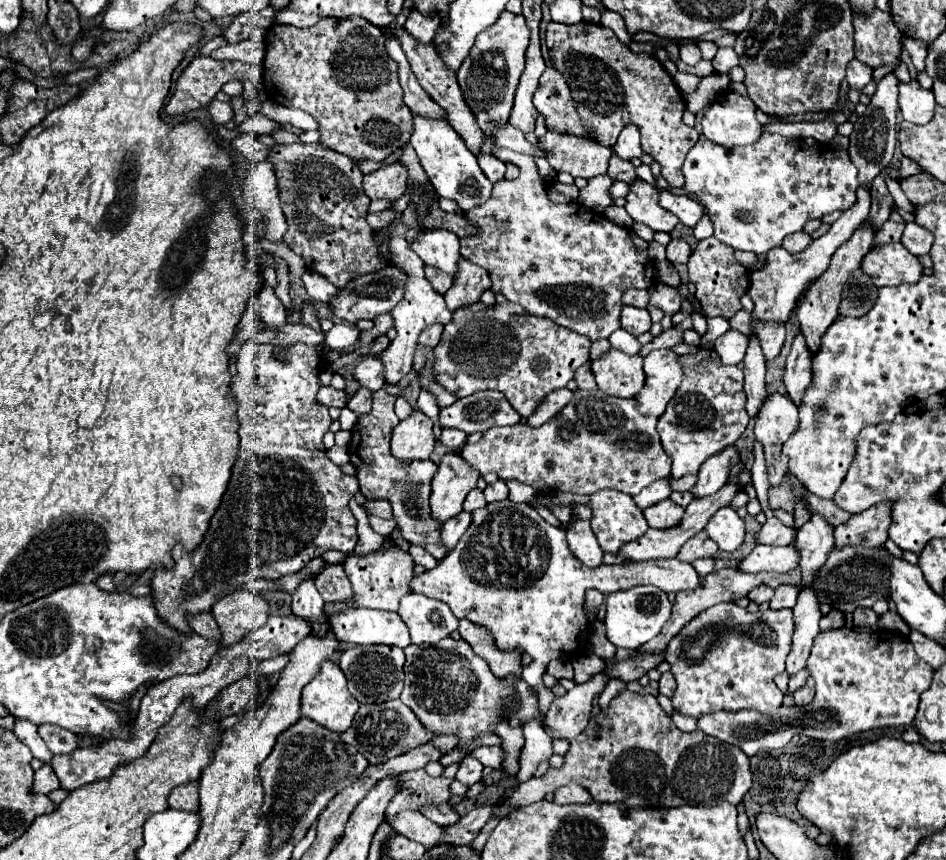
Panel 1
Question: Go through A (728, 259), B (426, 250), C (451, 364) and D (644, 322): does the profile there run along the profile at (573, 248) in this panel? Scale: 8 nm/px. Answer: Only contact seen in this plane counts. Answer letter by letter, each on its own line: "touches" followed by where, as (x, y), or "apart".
A: apart
B: touches (460, 247)
C: touches (549, 319)
D: touches (620, 315)

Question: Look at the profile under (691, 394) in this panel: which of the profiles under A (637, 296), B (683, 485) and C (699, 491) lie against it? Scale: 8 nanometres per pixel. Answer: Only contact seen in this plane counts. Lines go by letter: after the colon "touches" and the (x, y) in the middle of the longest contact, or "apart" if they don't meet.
A: apart
B: touches (683, 475)
C: touches (713, 455)

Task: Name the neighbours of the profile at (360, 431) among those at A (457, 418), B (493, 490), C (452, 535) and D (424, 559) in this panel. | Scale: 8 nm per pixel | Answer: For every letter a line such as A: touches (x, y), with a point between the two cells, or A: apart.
A: apart
B: apart
C: touches (442, 537)
D: touches (425, 549)

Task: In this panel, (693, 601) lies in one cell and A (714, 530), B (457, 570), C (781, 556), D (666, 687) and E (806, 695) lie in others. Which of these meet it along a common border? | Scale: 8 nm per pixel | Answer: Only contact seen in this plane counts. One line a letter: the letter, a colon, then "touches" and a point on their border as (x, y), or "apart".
A: apart
B: touches (690, 589)
C: touches (766, 571)
D: apart
E: apart

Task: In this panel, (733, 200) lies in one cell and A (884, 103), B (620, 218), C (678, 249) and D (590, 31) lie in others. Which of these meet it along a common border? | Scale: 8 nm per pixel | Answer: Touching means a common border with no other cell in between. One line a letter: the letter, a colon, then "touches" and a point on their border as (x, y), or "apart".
A: touches (856, 167)
B: apart
C: apart
D: touches (683, 162)

